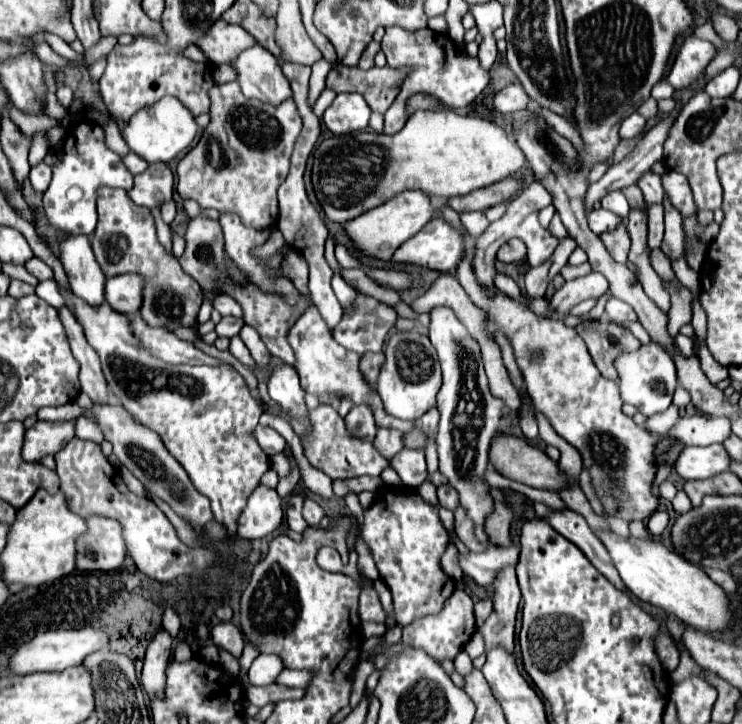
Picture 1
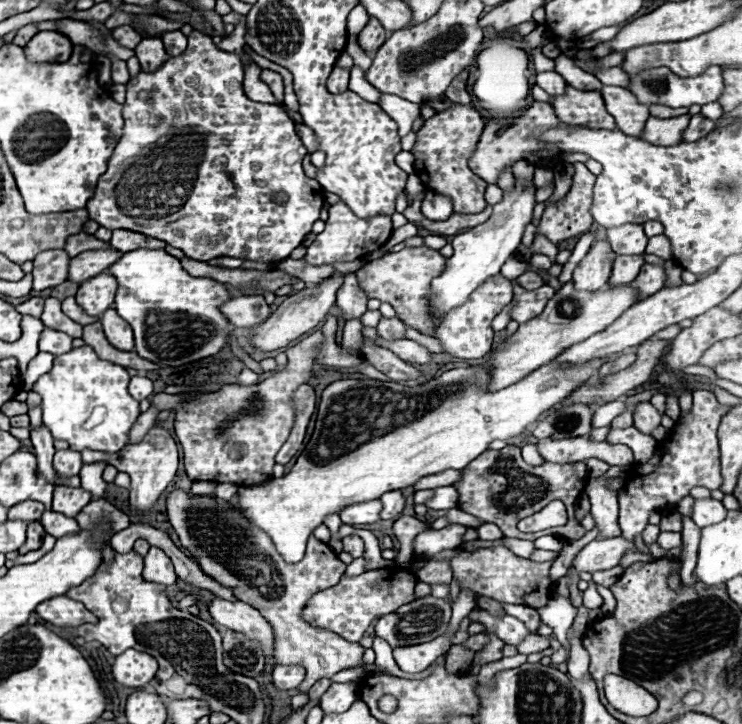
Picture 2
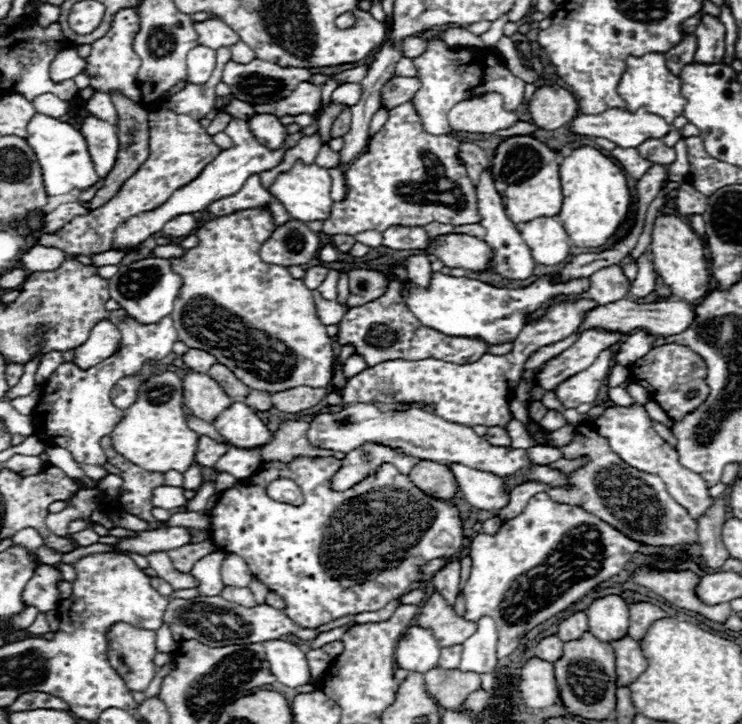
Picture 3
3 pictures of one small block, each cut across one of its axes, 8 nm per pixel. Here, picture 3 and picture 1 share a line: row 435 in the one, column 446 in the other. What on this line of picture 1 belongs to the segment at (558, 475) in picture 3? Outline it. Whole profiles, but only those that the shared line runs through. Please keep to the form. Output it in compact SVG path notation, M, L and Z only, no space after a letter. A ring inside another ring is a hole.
M434 308L430 312L430 342L436 348L442 366L442 388L438 392L440 426L436 434L440 458L438 470L450 480L450 486L458 490L460 504L470 512L474 524L482 524L490 510L490 500L486 500L490 486L482 482L482 474L488 466L490 444L498 432L504 404L490 394L480 344L450 308Z

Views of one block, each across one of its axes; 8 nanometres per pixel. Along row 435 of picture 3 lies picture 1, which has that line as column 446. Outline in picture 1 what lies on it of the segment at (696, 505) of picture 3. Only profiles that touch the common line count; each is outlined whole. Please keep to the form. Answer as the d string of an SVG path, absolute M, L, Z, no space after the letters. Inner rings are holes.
M454 592L444 608L436 614L426 614L422 618L416 618L414 622L410 622L408 626L404 626L402 632L402 640L406 640L406 644L414 646L414 648L422 648L426 652L430 652L430 656L434 656L438 662L444 658L454 658L464 646L466 642L472 638L476 626L474 626L474 602L466 592Z

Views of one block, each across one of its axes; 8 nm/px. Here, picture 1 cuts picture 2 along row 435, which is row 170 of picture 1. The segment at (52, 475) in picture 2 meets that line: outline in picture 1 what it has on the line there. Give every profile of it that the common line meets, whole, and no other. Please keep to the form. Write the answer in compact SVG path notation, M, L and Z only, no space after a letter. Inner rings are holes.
M42 162L30 170L30 184L34 192L46 192L50 180L52 180L52 168L48 164Z

